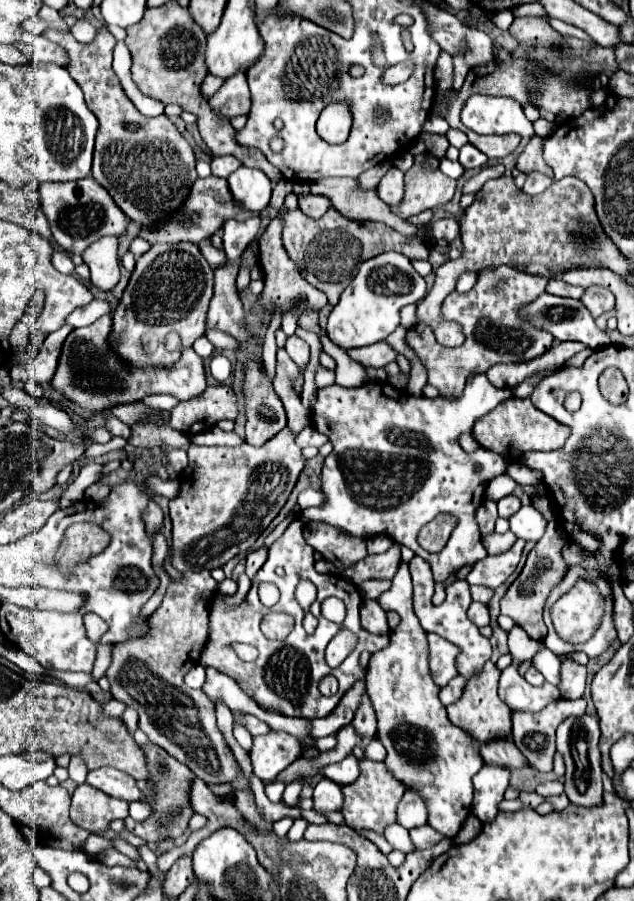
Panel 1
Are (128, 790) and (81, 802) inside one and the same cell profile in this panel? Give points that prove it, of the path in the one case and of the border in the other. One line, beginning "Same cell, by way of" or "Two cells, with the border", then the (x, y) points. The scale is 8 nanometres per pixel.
Two cells, with the border (86, 783), (103, 791), (106, 795), (110, 795), (110, 797), (129, 802)

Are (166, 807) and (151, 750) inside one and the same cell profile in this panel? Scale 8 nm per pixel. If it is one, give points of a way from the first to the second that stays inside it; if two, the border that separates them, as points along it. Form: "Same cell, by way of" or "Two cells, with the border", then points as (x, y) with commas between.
Same cell, by way of (164, 779)

